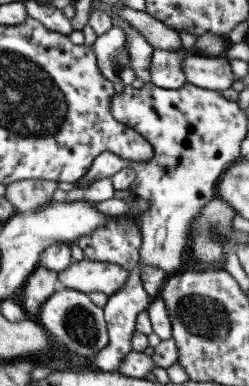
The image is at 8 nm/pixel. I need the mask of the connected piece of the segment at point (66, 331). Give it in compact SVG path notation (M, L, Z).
M59 287L49 300L39 308L39 322L50 334L56 337L63 346L76 354L92 358L102 350L109 341L107 322L103 308L91 302L88 295L79 290Z

